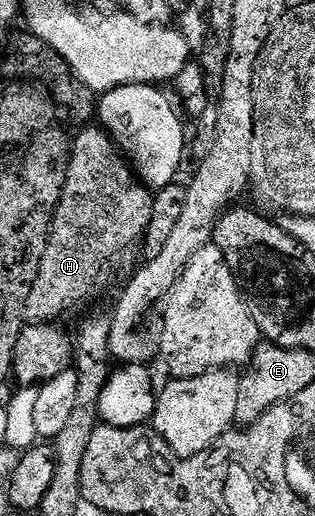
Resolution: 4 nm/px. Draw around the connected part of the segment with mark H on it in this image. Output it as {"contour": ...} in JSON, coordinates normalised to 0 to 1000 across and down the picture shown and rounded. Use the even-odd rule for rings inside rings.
{"contour":[[[267,242],[222,277],[222,306],[210,359],[165,428],[146,490],[133,498],[133,516],[108,545],[95,583],[83,589],[83,607],[108,626],[162,626],[187,620],[187,610],[254,595],[314,556],[343,548],[356,523],[394,510],[419,494],[419,484],[457,469],[457,453],[476,436],[476,405],[486,372],[444,353],[416,314],[390,293],[368,283],[356,264],[314,242]]]}

